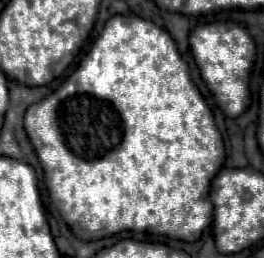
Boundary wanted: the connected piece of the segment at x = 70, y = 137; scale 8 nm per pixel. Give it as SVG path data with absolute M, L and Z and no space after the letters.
M111 16L77 70L53 94L25 112L25 132L45 172L51 204L81 240L121 230L151 232L195 242L211 225L209 184L221 168L225 148L213 114L189 78L171 34L139 16Z

